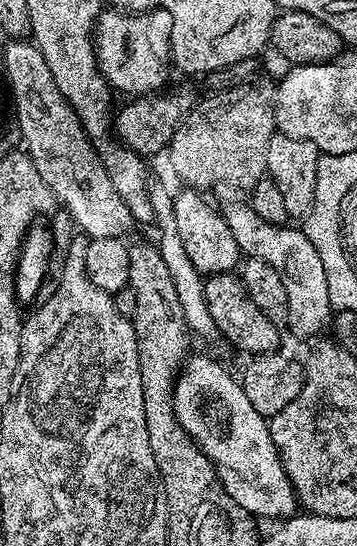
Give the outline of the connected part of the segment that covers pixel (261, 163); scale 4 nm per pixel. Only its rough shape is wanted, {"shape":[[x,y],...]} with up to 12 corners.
{"shape":[[276,83],[200,97],[175,128],[177,177],[256,186]]}

